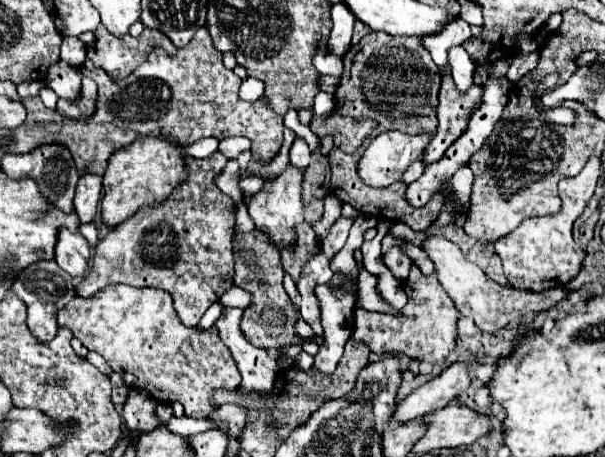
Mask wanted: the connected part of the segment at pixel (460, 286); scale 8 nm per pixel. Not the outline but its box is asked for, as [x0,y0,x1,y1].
[421,235,567,333]

